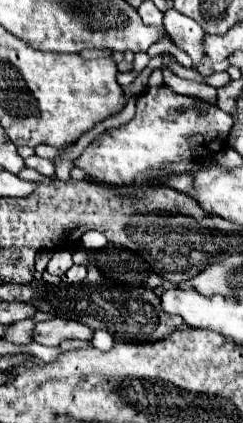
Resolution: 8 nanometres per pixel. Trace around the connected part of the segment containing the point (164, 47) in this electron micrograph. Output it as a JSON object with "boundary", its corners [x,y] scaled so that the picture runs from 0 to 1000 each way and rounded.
{"boundary":[[[695,87],[654,92],[638,106],[613,111],[605,125],[613,125],[621,135],[638,135],[638,130],[704,130],[704,135],[720,135],[753,158],[786,158],[786,139],[778,139],[778,130],[753,125],[745,116],[728,116],[728,111],[712,106],[712,97],[695,97]]]}

